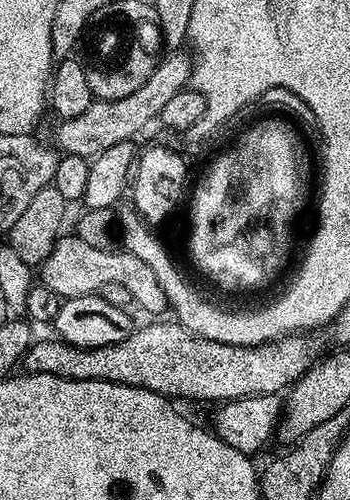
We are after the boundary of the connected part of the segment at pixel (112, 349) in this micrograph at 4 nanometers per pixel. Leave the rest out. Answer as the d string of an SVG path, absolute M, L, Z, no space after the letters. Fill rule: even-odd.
M153 320L150 326L134 329L123 340L99 348L79 348L56 336L34 341L25 353L23 366L30 374L50 374L71 380L103 380L142 386L170 399L194 398L220 404L236 398L280 395L318 361L317 334L285 334L261 346L232 346L200 338L176 320Z

